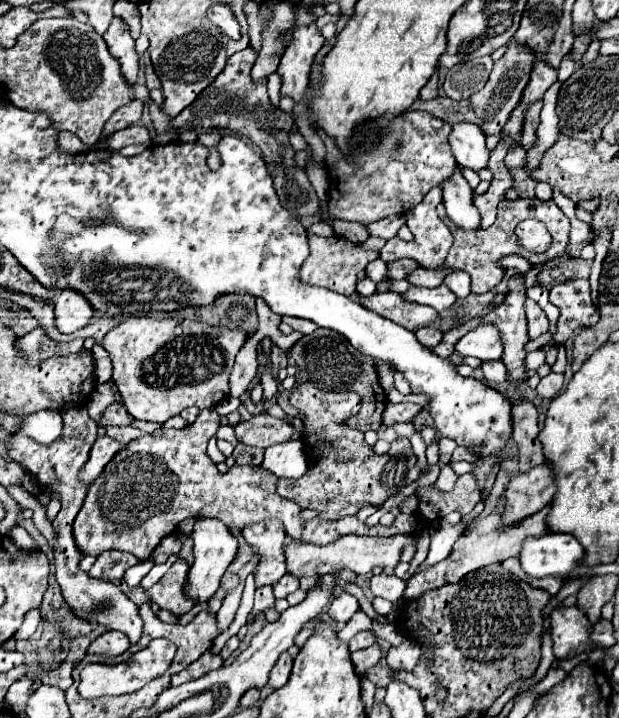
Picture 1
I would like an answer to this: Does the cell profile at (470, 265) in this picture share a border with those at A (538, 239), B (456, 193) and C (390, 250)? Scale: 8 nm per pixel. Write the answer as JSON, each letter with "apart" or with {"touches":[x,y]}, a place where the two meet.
{"A":{"touches":[545,228]},"B":{"touches":[453,221]},"C":{"touches":[447,228]}}

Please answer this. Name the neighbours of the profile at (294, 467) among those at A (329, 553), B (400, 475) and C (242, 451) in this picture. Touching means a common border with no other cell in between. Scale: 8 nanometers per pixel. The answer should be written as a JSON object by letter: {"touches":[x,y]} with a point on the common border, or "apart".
{"A":"apart","B":{"touches":[306,470]},"C":{"touches":[263,457]}}

